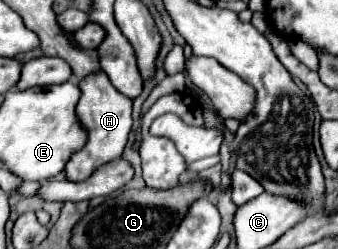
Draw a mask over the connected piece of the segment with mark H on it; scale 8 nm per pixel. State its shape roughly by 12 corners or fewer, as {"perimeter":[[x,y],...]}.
{"perimeter":[[104,71],[78,81],[88,139],[64,169],[74,181],[118,159],[132,129],[132,99]]}

